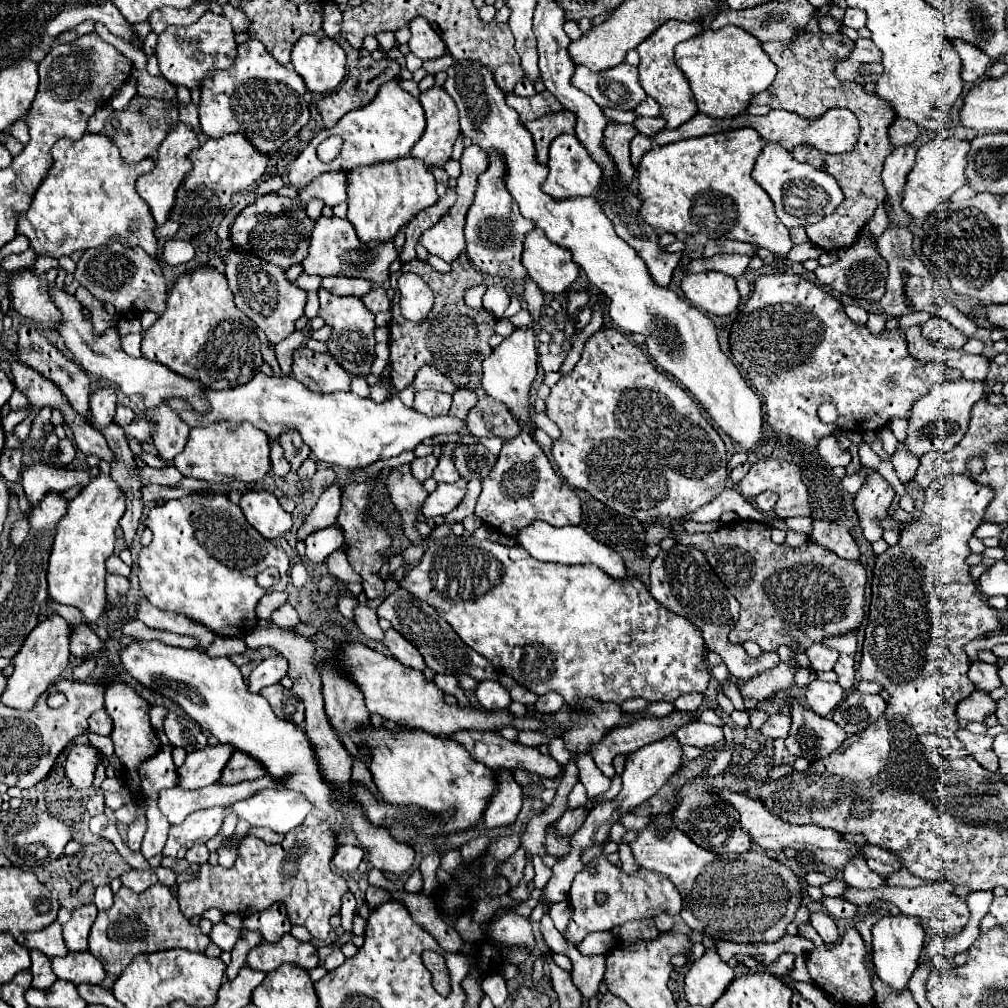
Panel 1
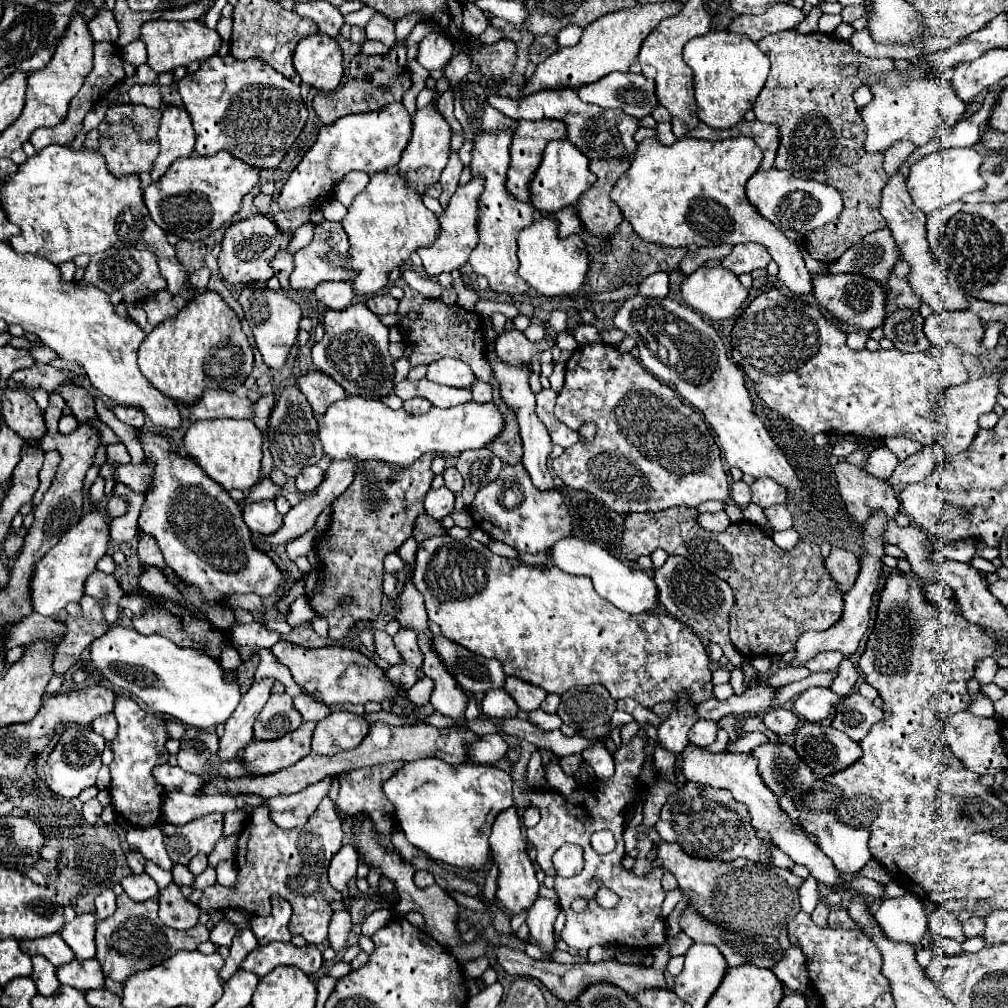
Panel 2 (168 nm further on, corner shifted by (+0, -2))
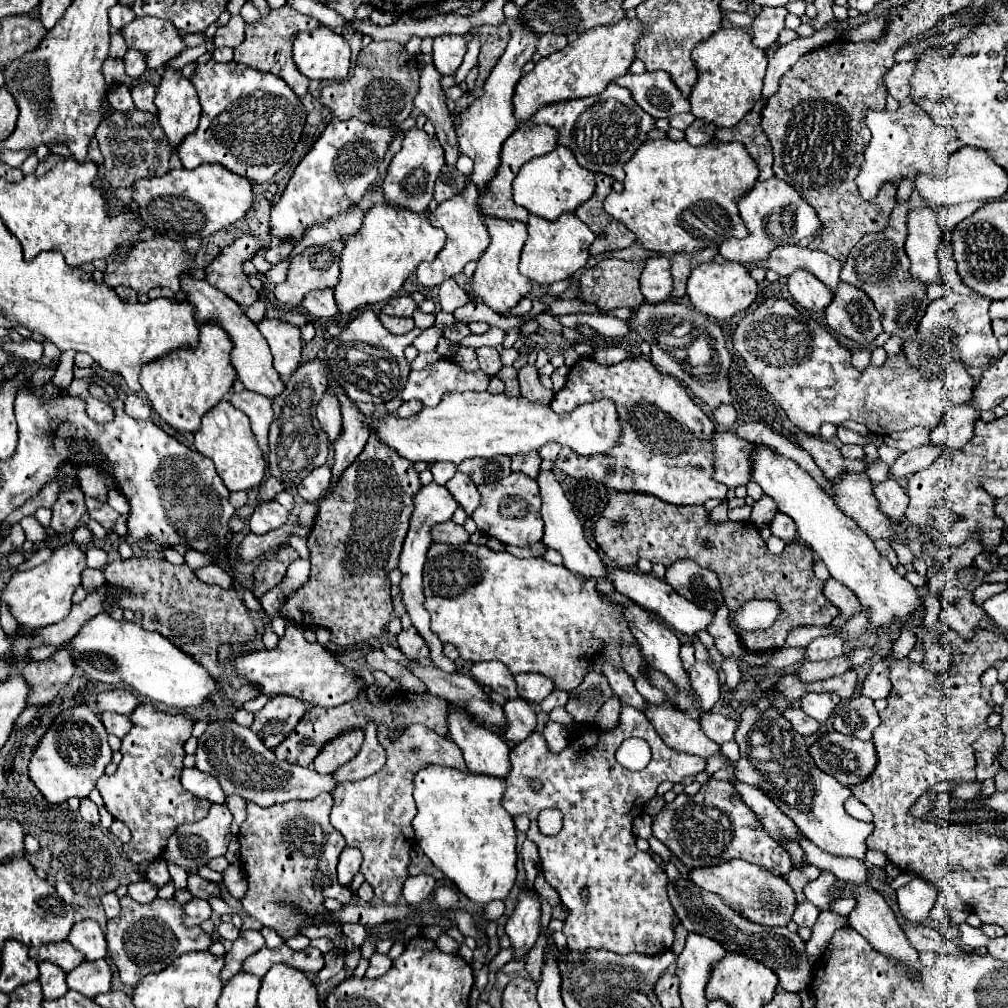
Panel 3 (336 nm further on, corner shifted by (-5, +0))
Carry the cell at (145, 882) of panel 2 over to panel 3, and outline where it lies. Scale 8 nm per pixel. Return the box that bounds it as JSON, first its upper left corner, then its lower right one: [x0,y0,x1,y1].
[128,881,158,903]

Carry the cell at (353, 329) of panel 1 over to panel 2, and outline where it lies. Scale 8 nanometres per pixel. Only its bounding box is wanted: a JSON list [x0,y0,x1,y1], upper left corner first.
[313,303,393,397]

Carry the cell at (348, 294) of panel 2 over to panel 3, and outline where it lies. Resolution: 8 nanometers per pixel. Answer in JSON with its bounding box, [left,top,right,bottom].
[302,289,338,319]

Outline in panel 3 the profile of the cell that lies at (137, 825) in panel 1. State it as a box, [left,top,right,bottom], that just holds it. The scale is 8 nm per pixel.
[146,859,172,887]

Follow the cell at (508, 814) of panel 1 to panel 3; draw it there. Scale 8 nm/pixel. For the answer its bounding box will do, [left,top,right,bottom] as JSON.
[506,889,540,959]

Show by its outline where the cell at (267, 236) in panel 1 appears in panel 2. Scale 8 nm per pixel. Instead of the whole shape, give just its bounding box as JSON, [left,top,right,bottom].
[219,213,293,287]

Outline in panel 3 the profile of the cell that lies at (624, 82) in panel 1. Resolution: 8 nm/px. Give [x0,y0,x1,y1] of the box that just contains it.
[614,71,690,119]

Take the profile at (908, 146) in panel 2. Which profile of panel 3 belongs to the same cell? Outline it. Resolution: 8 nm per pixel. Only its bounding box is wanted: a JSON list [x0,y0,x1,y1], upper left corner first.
[840,201,928,339]

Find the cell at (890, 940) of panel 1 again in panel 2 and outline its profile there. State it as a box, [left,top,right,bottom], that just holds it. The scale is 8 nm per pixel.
[875,893,927,947]

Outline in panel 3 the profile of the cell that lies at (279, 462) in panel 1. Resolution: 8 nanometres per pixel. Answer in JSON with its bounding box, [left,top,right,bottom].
[258,477,284,503]

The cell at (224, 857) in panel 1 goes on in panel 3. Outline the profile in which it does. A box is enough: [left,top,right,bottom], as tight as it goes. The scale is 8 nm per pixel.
[222,863,246,899]

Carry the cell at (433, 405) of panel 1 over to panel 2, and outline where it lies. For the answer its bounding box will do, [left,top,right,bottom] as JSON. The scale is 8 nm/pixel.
[403,397,433,413]

